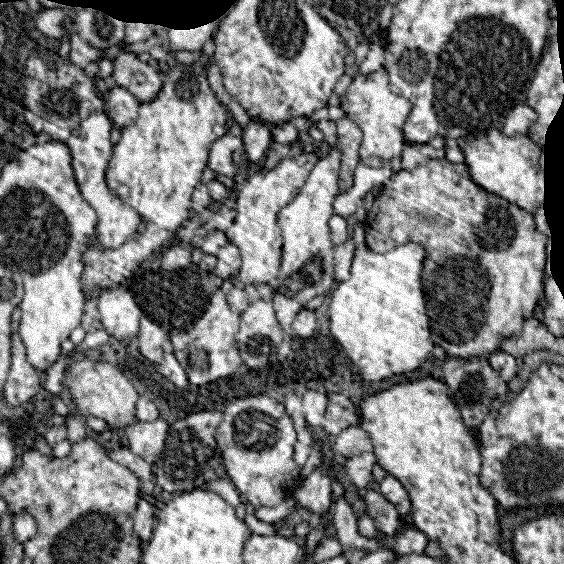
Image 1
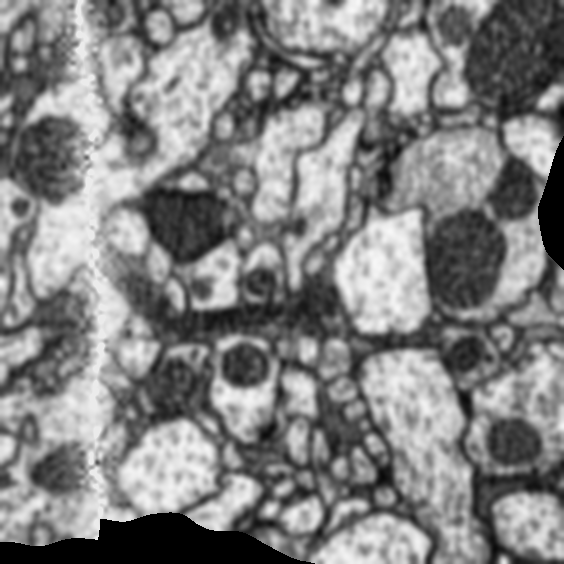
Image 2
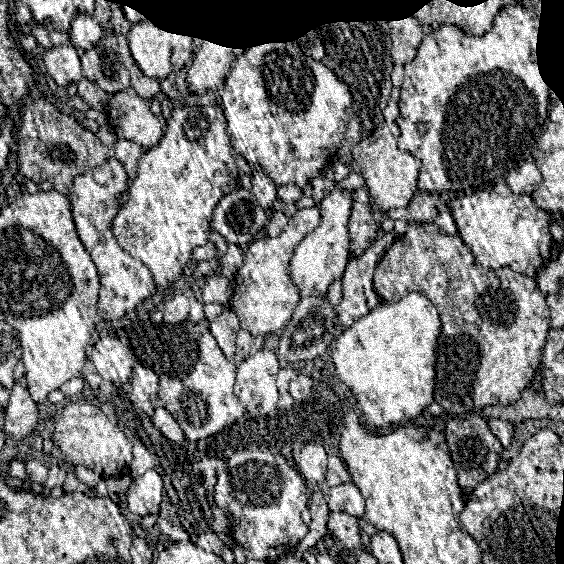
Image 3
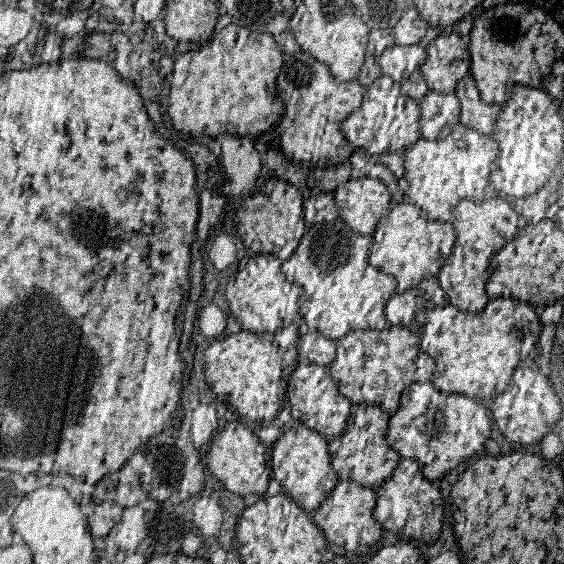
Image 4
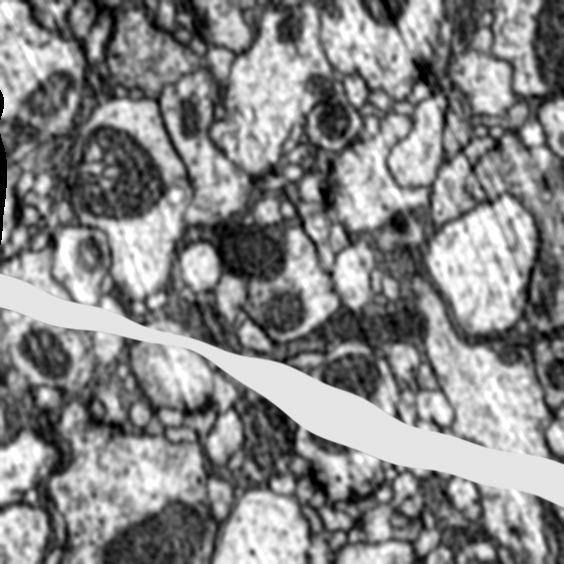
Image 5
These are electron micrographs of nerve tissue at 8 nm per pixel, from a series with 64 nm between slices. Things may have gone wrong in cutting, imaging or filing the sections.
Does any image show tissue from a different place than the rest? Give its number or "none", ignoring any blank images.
4

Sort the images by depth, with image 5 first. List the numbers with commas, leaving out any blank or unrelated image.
5, 3, 1, 2

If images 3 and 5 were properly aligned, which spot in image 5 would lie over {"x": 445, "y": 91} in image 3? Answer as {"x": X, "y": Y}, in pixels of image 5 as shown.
{"x": 538, "y": 2}

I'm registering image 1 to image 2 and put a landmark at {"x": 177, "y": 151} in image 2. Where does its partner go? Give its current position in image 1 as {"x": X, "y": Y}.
{"x": 157, "y": 229}

